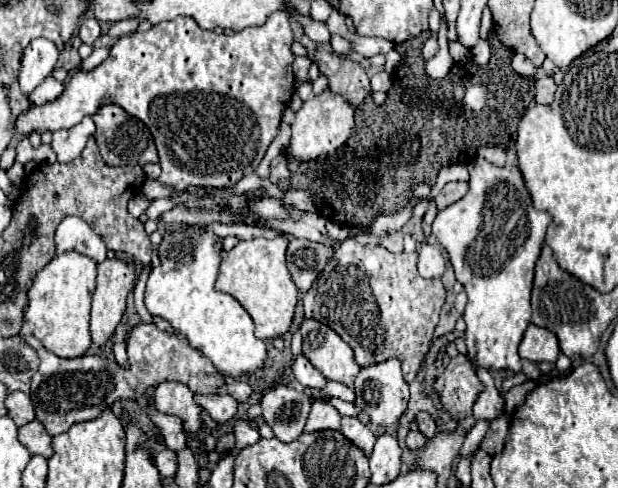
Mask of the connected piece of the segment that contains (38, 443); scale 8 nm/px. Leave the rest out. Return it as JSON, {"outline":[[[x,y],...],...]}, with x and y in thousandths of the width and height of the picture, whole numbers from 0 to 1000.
{"outline":[[[60,859],[31,875],[31,904],[47,920],[50,932],[70,932],[76,941],[86,932],[83,891],[70,879],[70,871]]]}

